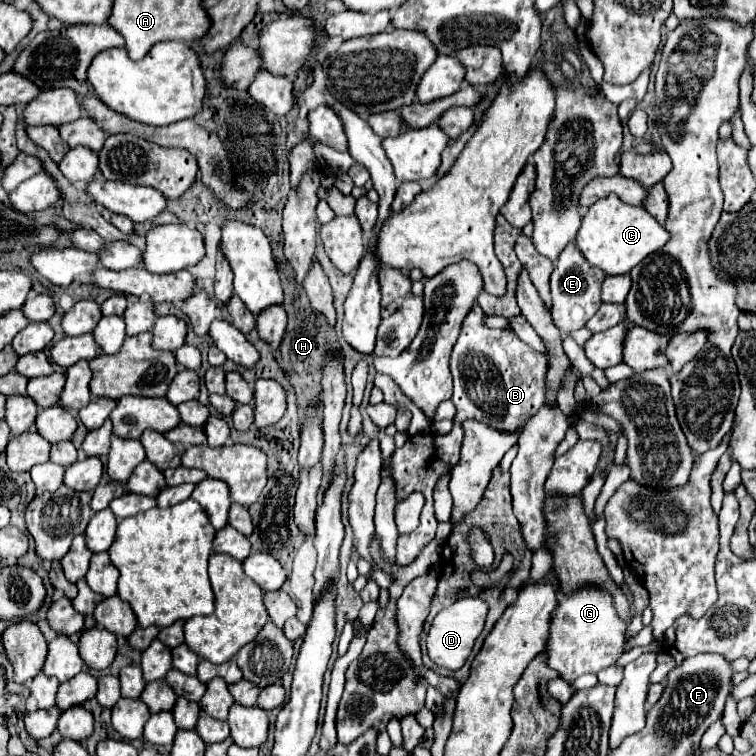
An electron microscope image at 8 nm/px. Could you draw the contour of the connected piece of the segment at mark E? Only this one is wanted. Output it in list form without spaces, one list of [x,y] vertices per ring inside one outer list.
[[[575,245],[565,247],[551,273],[551,313],[555,325],[561,329],[563,335],[569,335],[571,331],[585,327],[585,323],[595,315],[595,311],[601,305],[601,281],[605,273],[601,273],[601,269],[591,267],[585,261],[585,257],[577,251],[579,249],[575,249]]]

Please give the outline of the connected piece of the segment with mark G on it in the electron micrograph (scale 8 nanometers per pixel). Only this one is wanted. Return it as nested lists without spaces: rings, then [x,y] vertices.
[[[583,585],[571,593],[557,591],[557,607],[549,623],[549,637],[543,649],[547,665],[567,683],[575,681],[583,673],[599,673],[613,665],[623,653],[625,631],[629,625],[617,615],[611,593],[599,585]]]

